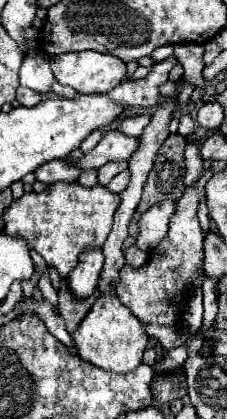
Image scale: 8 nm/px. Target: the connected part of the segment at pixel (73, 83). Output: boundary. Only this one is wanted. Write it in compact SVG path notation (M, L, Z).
M94 51L52 57L50 67L56 81L78 93L108 93L126 77L126 65L118 57Z

